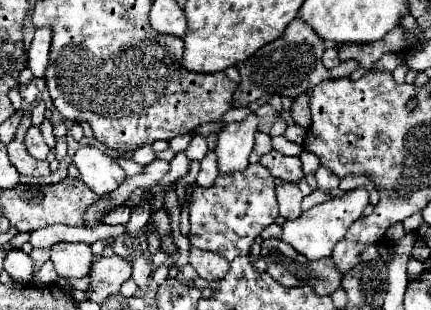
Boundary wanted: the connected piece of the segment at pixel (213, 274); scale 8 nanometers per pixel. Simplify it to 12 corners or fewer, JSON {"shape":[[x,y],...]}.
{"shape":[[190,247],[190,265],[206,281],[228,271],[222,255]]}

